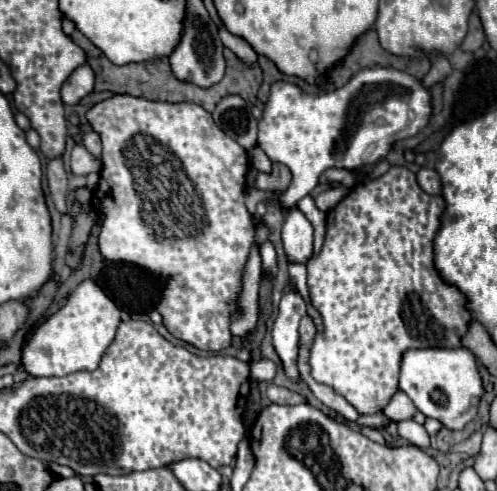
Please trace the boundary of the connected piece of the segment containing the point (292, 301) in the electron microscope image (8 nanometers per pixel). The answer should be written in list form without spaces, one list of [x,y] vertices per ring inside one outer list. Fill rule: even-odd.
[[[289,284],[285,288],[283,300],[279,304],[279,314],[273,326],[273,346],[281,358],[283,370],[289,380],[301,382],[301,374],[297,370],[297,352],[299,352],[299,320],[307,314],[305,302],[299,292]]]

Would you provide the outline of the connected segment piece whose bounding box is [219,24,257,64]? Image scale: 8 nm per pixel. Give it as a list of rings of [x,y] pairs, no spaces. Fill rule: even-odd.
[[[223,24],[219,26],[219,36],[221,36],[221,42],[223,42],[229,50],[233,50],[241,60],[247,60],[247,64],[251,64],[251,60],[257,62],[257,54],[255,54],[255,50],[253,50],[241,36],[231,34]]]

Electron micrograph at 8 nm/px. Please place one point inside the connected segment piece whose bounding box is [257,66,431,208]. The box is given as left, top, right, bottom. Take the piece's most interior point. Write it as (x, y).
(355, 125)

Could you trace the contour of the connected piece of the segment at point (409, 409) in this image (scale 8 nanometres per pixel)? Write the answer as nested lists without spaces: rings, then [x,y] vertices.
[[[397,392],[393,396],[393,400],[389,402],[389,406],[385,408],[385,414],[395,420],[395,422],[401,422],[401,420],[407,420],[407,418],[413,418],[413,414],[417,412],[415,404],[409,400],[409,396],[405,392]]]

